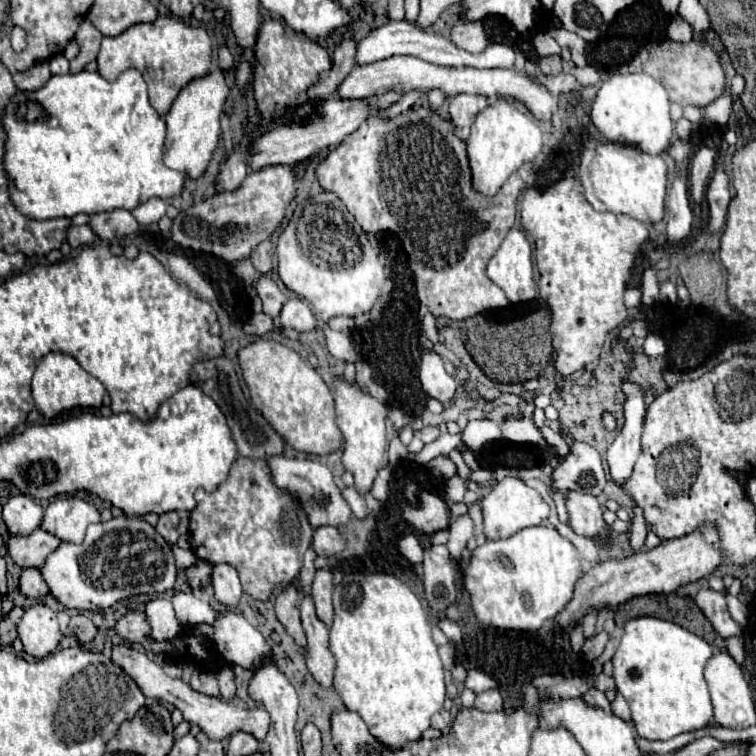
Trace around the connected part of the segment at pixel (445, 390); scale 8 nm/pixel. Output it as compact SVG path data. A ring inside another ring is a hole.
M422 349L419 380L422 389L442 403L450 403L456 393L456 379L446 373L444 359L434 349Z

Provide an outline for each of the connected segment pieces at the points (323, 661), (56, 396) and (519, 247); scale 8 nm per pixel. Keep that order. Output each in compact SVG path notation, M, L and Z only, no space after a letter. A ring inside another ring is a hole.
M302 597L302 627L304 633L308 637L306 643L306 665L312 673L312 677L322 685L322 687L330 687L332 679L334 679L334 657L330 653L328 647L328 631L330 627L324 625L324 621L320 621L316 617L314 611L314 603L312 597Z
M48 353L36 367L36 373L32 379L32 397L44 417L54 417L60 411L68 411L72 407L100 409L104 395L106 395L104 385L88 371L84 371L72 355L66 355L66 353Z
M510 229L500 249L488 263L488 277L508 295L512 303L536 297L532 247L522 229Z

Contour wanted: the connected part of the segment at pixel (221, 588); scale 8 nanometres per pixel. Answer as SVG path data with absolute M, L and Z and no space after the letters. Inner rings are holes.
M228 563L214 565L212 585L214 585L214 595L222 605L234 607L238 603L238 599L242 595L242 587L240 587L238 571L232 565L228 565Z

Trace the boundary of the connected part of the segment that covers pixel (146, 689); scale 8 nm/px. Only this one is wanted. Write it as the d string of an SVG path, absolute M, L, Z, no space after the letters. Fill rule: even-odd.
M114 647L112 649L112 661L116 665L120 665L134 681L136 685L142 689L142 693L146 697L154 697L154 699L162 699L162 701L170 701L172 705L176 705L182 715L184 721L188 723L196 723L196 725L222 725L222 739L230 737L234 731L246 731L250 735L254 735L258 741L262 741L270 729L270 715L266 709L258 707L258 709L240 709L228 701L222 701L218 697L208 697L204 693L194 691L190 685L182 683L180 679L172 679L164 673L164 669L154 663L144 651L140 649L130 649L130 647Z

